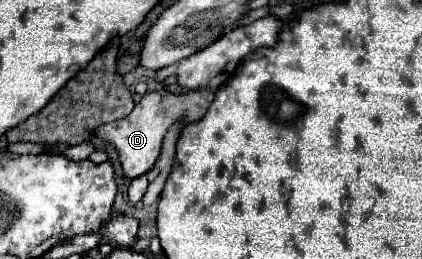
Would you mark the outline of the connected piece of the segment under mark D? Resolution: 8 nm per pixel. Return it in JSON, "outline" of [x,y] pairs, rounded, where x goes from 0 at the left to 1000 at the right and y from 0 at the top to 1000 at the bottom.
{"outline":[[[396,347],[358,355],[358,363],[344,363],[329,402],[320,402],[315,432],[301,456],[258,471],[249,486],[230,486],[220,502],[220,525],[239,533],[277,571],[296,687],[329,687],[329,680],[348,672],[363,649],[363,633],[372,625],[377,579],[382,579],[382,541],[386,541],[391,510],[400,502],[400,486],[429,456],[438,456],[448,471],[472,463],[486,440],[486,425],[495,417],[495,402],[505,394],[505,378],[509,378],[509,363],[500,347],[462,347],[462,355],[443,355],[443,363],[424,363],[424,371],[415,371]]]}

